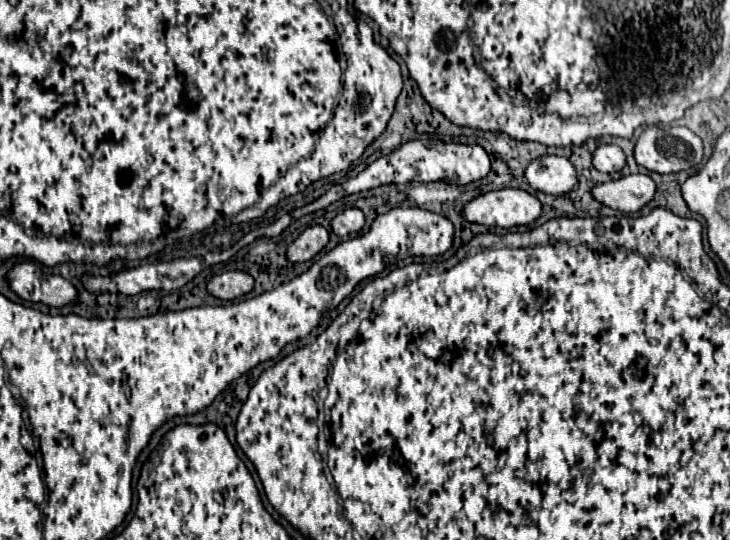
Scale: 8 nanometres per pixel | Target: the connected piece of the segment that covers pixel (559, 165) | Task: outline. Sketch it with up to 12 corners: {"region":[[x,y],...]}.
{"region":[[564,156],[528,164],[534,190],[560,196],[574,188],[576,170]]}

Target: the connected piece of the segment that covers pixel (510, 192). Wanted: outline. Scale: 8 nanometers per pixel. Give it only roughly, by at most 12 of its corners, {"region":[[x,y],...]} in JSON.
{"region":[[518,188],[468,200],[474,224],[512,228],[534,222],[542,204]]}

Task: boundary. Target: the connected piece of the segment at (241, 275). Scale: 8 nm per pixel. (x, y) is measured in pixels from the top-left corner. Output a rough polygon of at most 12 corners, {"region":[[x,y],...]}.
{"region":[[234,270],[214,276],[208,292],[220,300],[248,294],[254,280]]}

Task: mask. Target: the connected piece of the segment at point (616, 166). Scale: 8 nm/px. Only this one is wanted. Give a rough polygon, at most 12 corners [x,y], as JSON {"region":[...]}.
{"region":[[598,144],[592,164],[600,172],[618,172],[624,152],[614,144]]}

